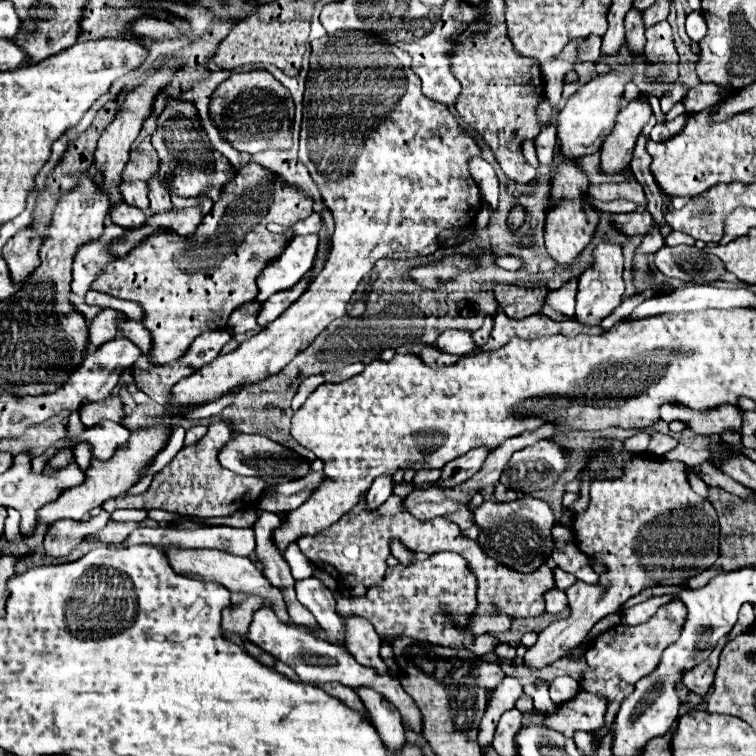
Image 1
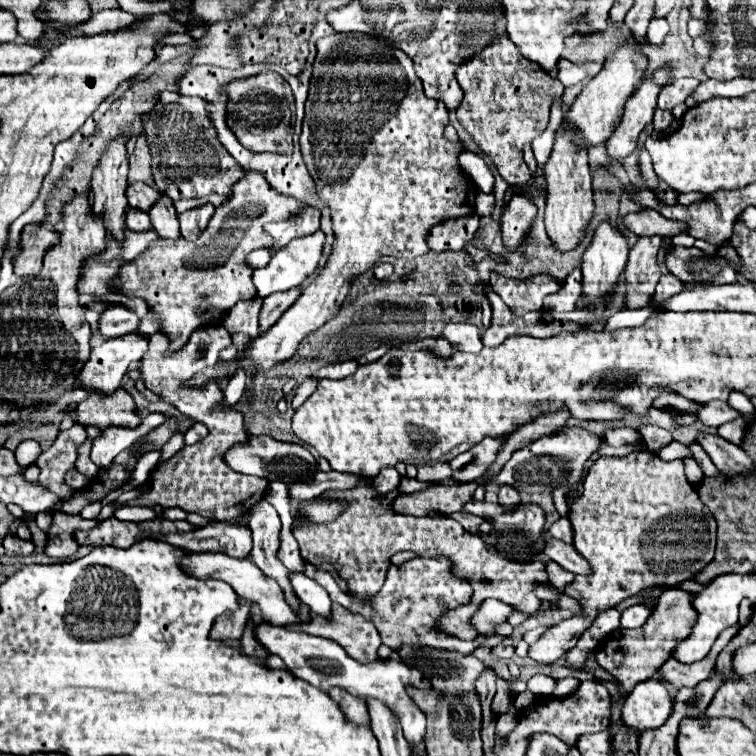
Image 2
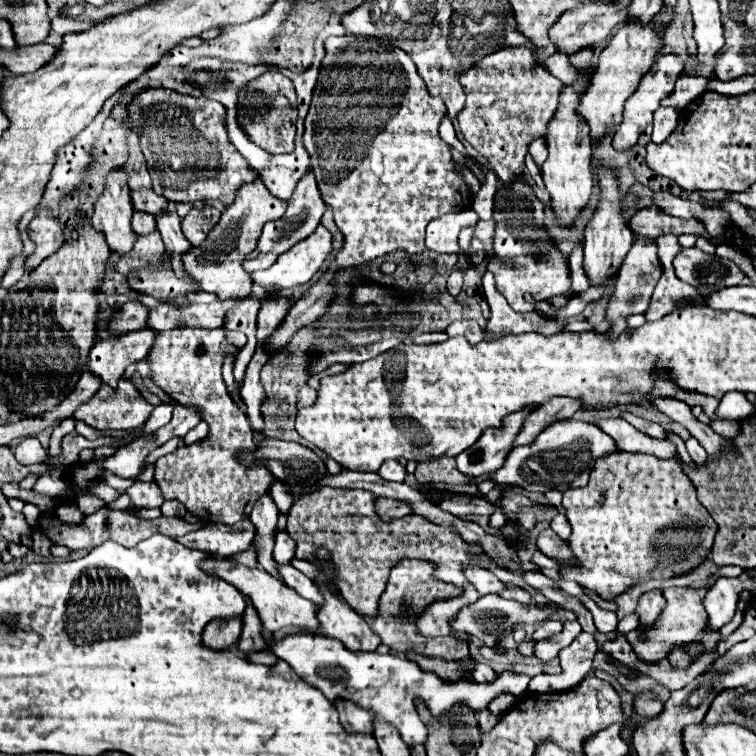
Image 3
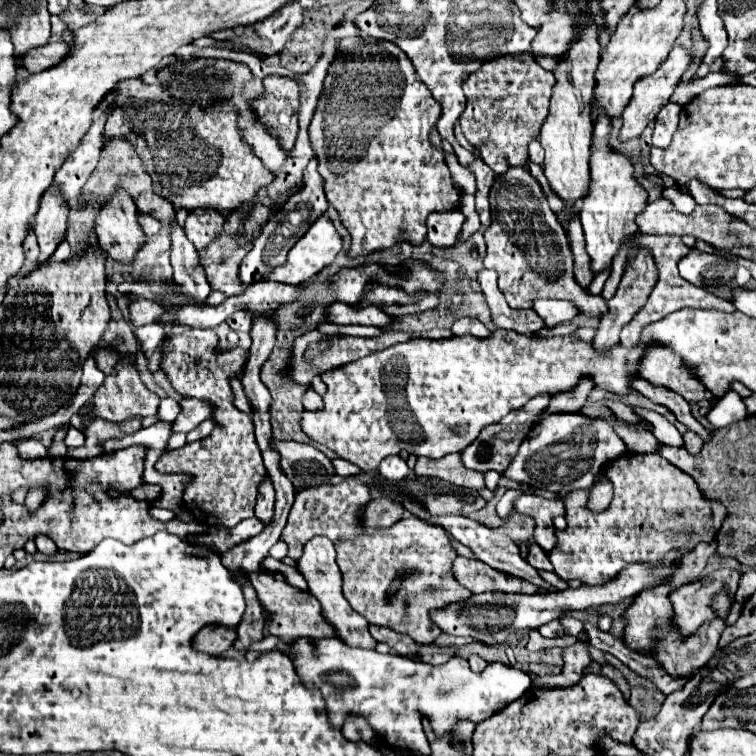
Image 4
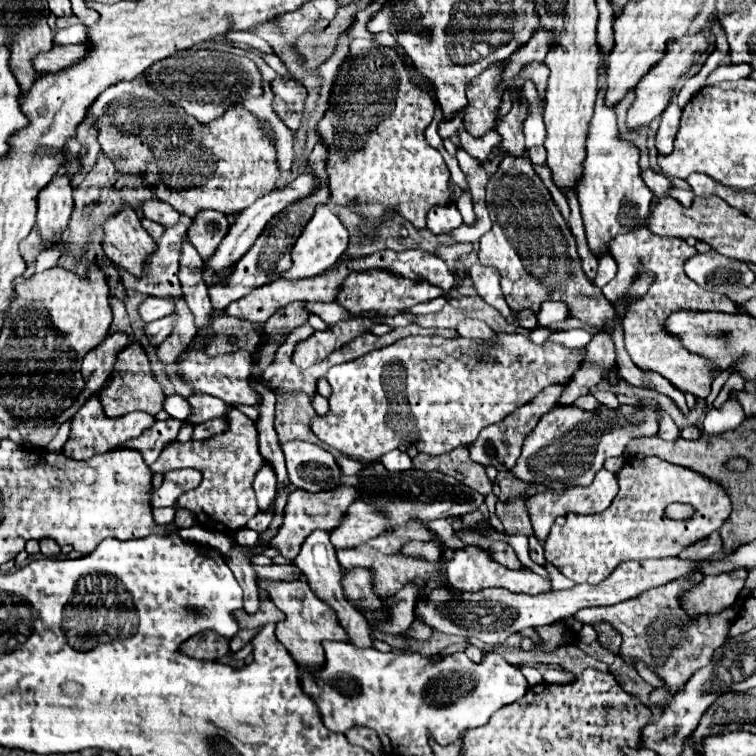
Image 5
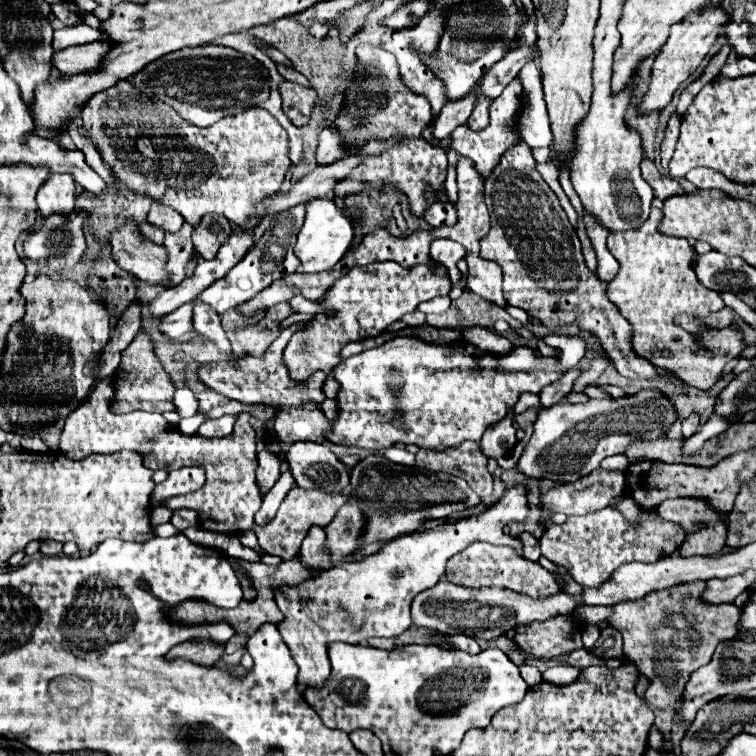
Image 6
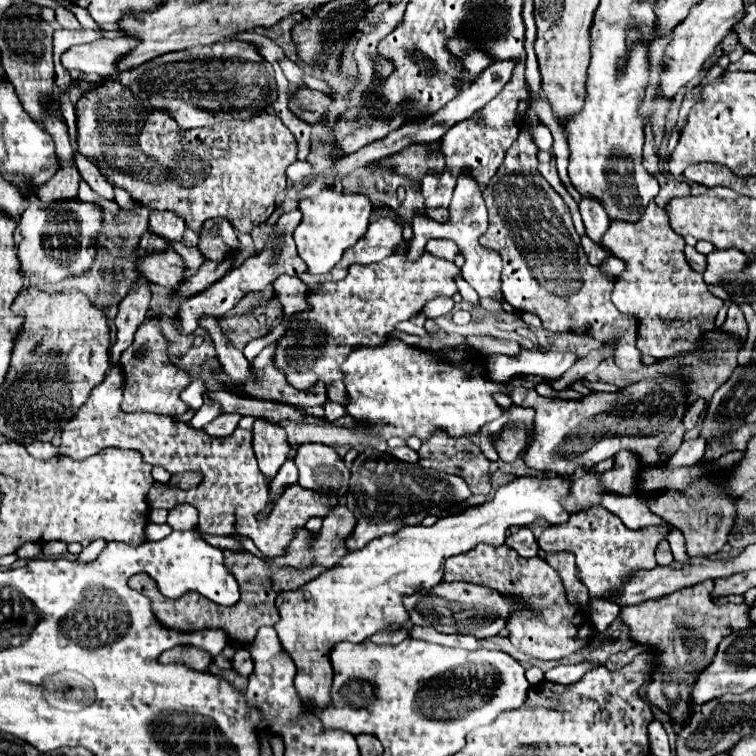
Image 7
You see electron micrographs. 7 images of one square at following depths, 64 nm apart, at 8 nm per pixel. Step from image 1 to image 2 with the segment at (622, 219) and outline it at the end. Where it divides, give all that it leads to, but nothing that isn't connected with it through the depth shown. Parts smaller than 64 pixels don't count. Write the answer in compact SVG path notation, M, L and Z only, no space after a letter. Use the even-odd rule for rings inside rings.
M644 208L636 214L628 214L624 222L626 222L626 228L636 236L662 236L664 238L664 236L676 236L680 232L686 232L688 228L684 222L668 220L652 208Z

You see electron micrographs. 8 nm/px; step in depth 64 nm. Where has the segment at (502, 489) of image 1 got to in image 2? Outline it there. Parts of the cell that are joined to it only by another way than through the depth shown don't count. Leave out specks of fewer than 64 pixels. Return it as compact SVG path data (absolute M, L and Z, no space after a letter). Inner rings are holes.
M502 486L498 492L498 498L500 498L500 504L504 504L504 508L516 508L522 504L520 494L516 490L512 490L510 486Z

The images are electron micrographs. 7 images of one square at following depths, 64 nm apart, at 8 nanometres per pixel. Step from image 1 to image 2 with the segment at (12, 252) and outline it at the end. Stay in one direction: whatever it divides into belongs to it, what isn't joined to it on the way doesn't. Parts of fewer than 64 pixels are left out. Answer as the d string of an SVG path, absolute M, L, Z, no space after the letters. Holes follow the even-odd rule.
M28 224L22 230L22 254L14 260L14 272L18 276L34 276L42 268L42 258L52 244L60 240L60 234L56 230L44 228L42 224Z

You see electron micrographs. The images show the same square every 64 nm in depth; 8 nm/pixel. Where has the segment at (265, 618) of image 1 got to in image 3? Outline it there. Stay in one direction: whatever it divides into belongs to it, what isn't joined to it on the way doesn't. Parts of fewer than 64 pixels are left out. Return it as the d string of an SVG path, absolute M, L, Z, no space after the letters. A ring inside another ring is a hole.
M292 634L282 638L280 642L270 640L272 652L286 660L294 672L308 682L310 686L324 692L324 696L330 702L336 702L338 698L352 700L356 706L364 708L378 720L386 720L392 724L406 746L418 746L426 744L424 736L424 722L418 718L416 712L416 698L422 698L432 718L442 720L450 714L450 710L456 704L468 706L474 714L480 714L484 708L490 706L490 702L502 694L510 694L514 698L520 698L528 692L530 676L518 674L518 672L500 672L494 682L474 682L470 676L462 676L460 680L444 680L436 676L434 672L422 670L414 660L398 658L394 654L378 654L378 652L352 652L344 648L344 644L336 638L328 636L314 636L314 634Z

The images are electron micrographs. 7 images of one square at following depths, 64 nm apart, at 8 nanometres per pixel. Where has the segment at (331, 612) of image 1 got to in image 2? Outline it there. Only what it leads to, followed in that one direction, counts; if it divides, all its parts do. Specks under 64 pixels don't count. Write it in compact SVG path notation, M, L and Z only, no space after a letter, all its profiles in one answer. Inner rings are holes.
M290 572L290 584L292 584L296 596L300 598L300 602L308 604L312 608L312 612L322 614L322 616L330 614L330 598L328 598L328 592L320 584L316 584L314 580L310 580L298 572Z

